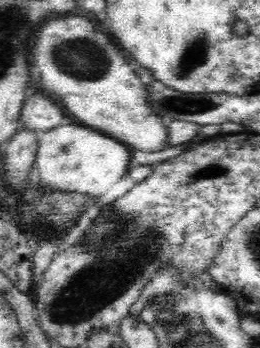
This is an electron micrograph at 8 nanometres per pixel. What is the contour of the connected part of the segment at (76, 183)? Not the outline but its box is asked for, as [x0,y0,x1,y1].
[37,124,131,195]

